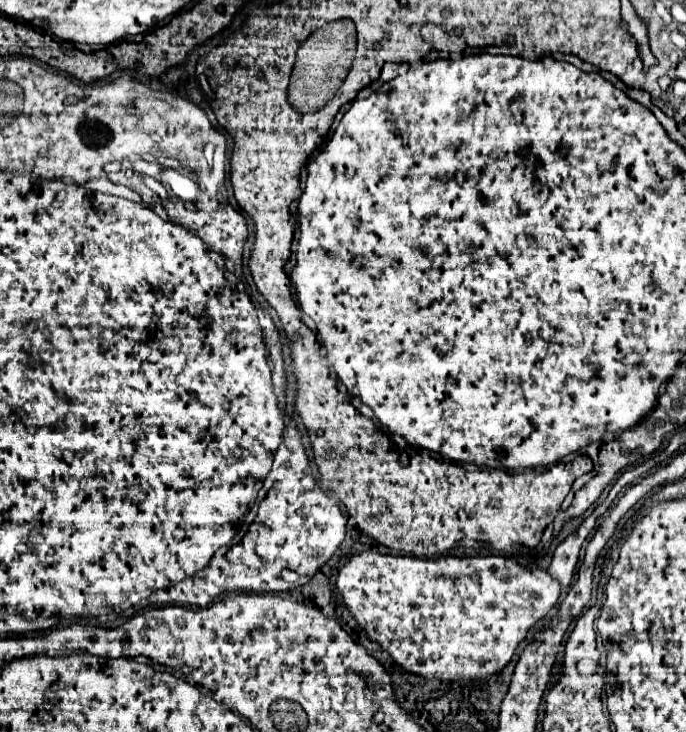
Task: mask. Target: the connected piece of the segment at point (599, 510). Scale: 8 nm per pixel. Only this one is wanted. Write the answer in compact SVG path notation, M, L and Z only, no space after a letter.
M617 483L617 485L611 489L611 493L609 493L609 497L605 499L605 503L603 503L603 505L597 505L595 511L581 523L581 527L579 527L577 531L573 531L569 537L565 537L565 539L555 547L555 555L553 555L553 561L551 561L549 571L551 571L551 575L561 583L561 587L567 587L567 585L571 583L575 565L577 565L577 561L579 561L579 551L581 551L583 541L587 539L589 531L595 527L597 517L603 515L605 509L611 505L611 501L613 501L615 495L619 493L619 489L621 489L621 483Z

